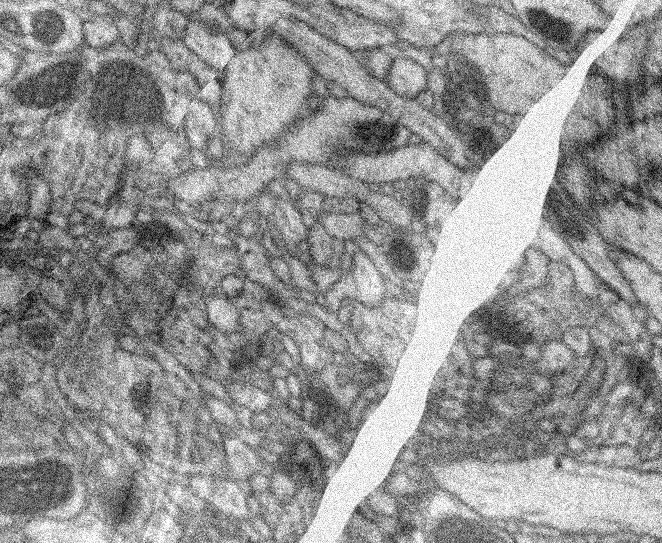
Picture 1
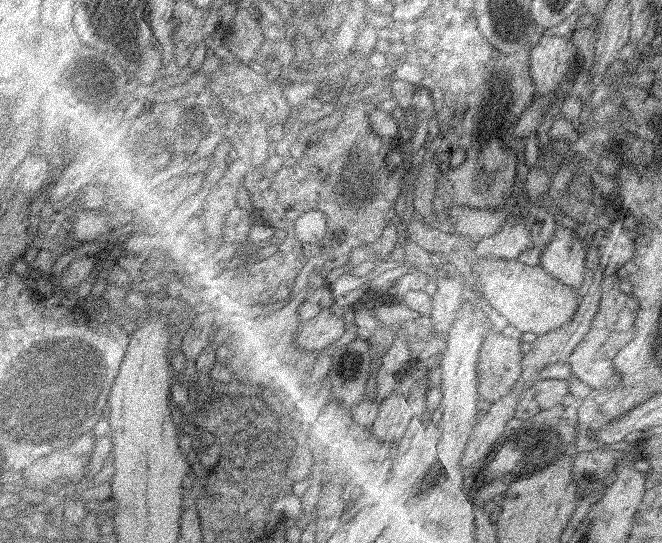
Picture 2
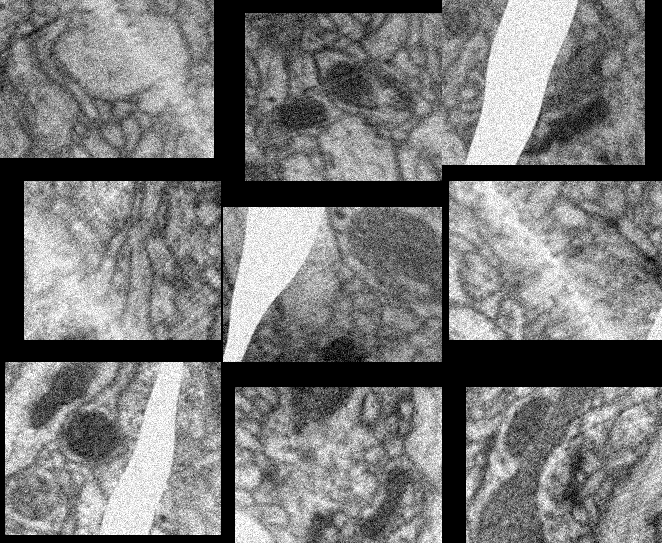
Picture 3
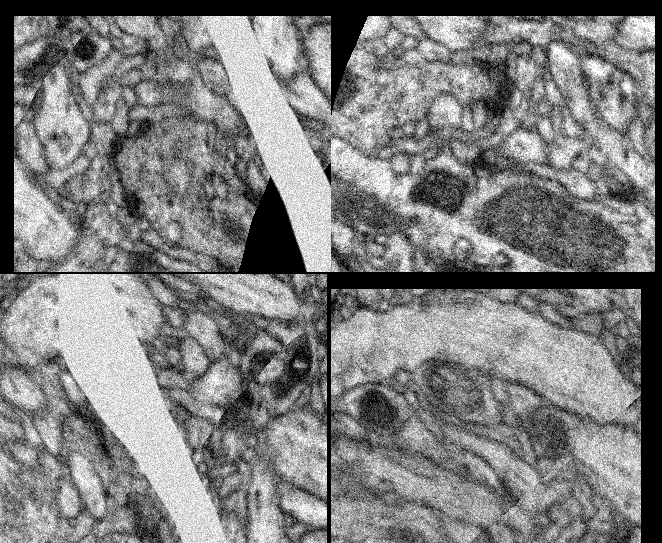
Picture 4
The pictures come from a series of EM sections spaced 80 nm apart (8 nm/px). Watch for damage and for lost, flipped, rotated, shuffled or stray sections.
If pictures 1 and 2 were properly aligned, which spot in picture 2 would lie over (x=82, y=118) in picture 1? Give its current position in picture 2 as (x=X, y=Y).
(x=473, y=44)

